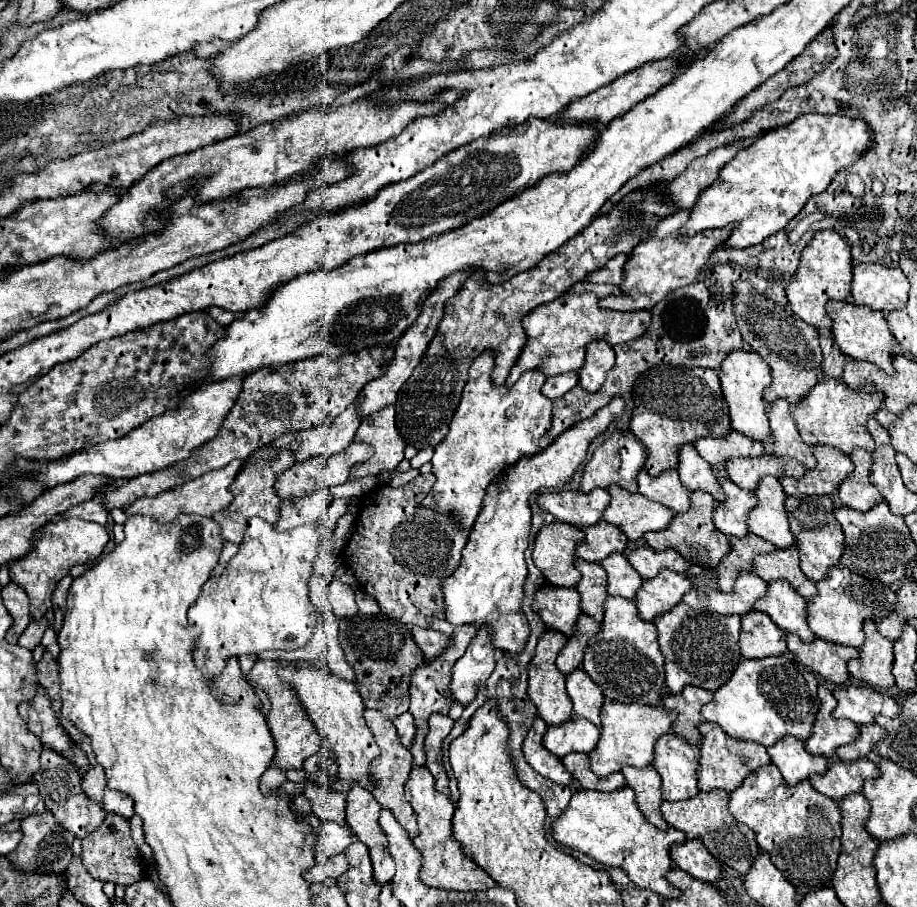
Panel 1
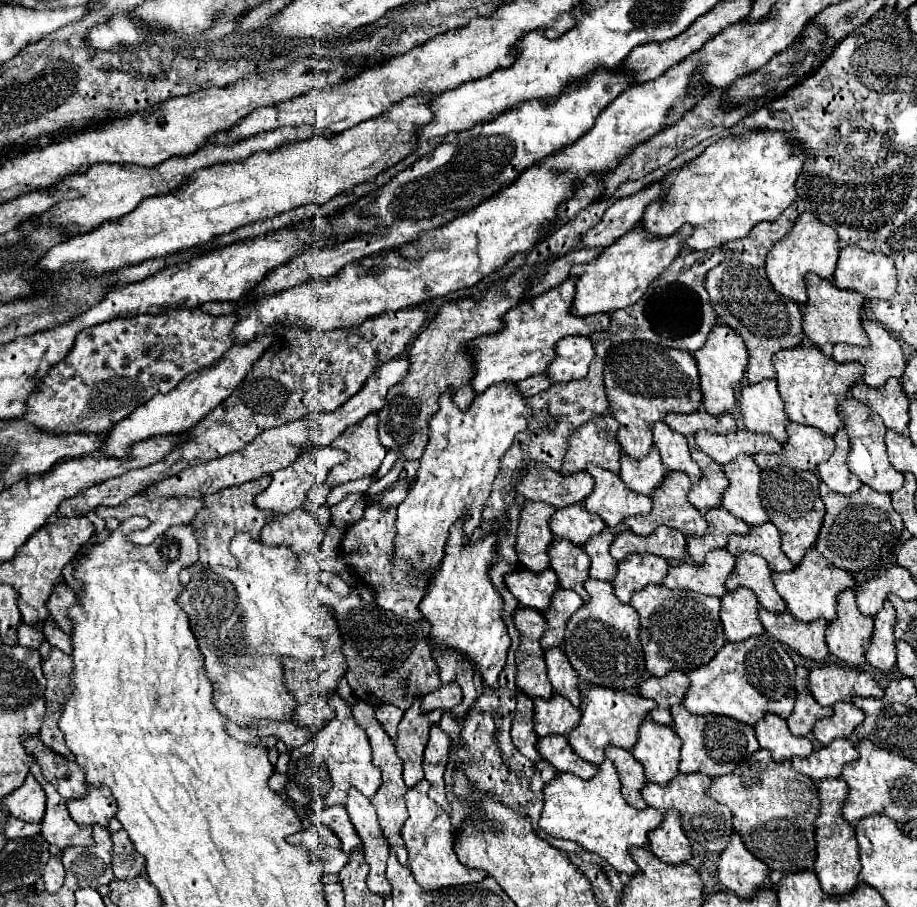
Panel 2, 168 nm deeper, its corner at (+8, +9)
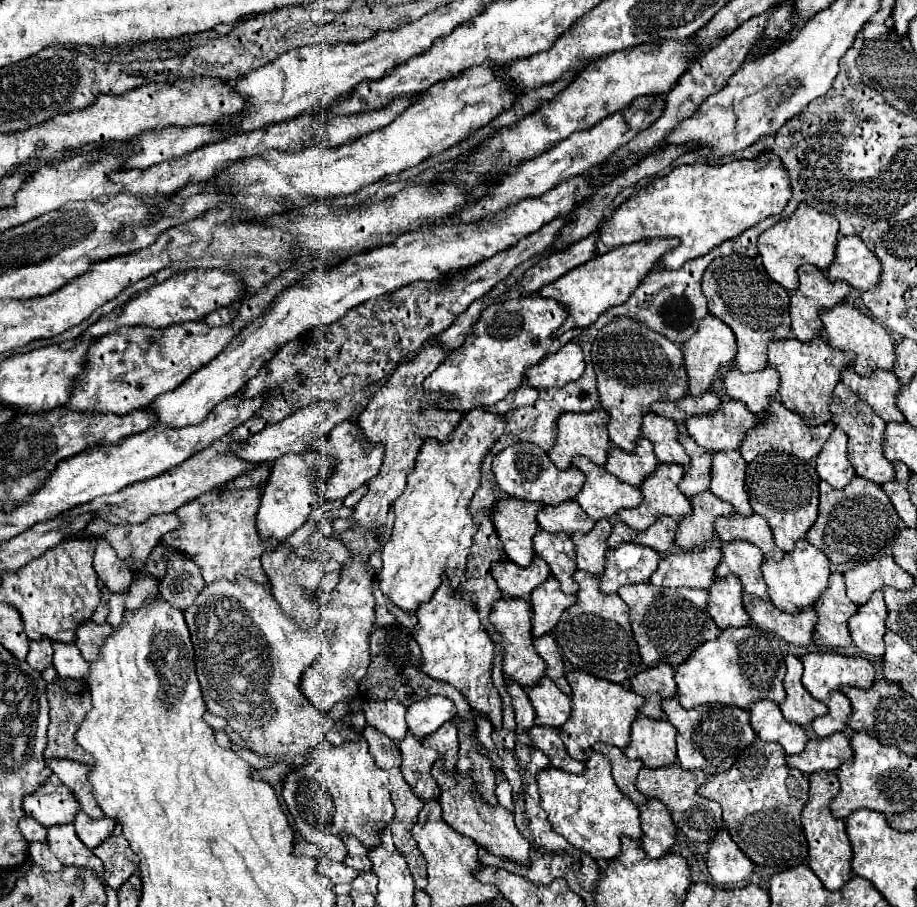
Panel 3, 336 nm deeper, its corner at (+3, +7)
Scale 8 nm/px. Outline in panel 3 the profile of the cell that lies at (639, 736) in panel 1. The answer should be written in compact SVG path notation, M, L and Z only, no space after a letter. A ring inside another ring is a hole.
M583 670L567 672L567 682L571 686L571 716L559 728L559 736L567 748L567 754L583 762L585 760L583 750L591 748L597 742L625 748L631 734L629 732L631 724L639 714L637 710L643 704L643 698L631 690L625 690L625 686L621 684L613 684L603 678L589 676Z

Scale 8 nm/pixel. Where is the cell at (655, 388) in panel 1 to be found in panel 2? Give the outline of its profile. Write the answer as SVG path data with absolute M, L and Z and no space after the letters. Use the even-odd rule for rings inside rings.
M652 342L620 344L608 354L604 378L610 412L620 422L618 442L622 450L636 460L652 450L652 426L662 422L666 414L692 414L704 408L698 364L690 352L664 348Z

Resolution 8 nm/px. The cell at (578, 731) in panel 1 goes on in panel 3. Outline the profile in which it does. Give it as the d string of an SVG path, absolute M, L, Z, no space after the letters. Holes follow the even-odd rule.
M543 676L535 686L525 688L533 708L535 708L535 724L537 726L555 726L561 728L567 722L571 712L571 700L547 676Z

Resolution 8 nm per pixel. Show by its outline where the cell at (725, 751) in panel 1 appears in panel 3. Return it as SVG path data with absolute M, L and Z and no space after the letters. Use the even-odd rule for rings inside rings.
M665 698L661 702L661 710L665 712L665 718L677 728L677 758L679 764L687 770L699 768L709 776L725 772L737 760L739 752L743 752L743 748L751 744L751 740L755 740L749 712L743 708L727 704L703 704L685 710L681 708L679 700Z

